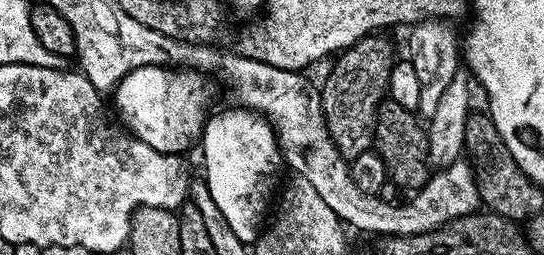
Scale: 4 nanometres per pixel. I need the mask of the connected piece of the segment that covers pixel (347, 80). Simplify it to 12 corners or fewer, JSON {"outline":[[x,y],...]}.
{"outline":[[365,35],[339,52],[320,91],[330,137],[373,150],[392,43]]}

